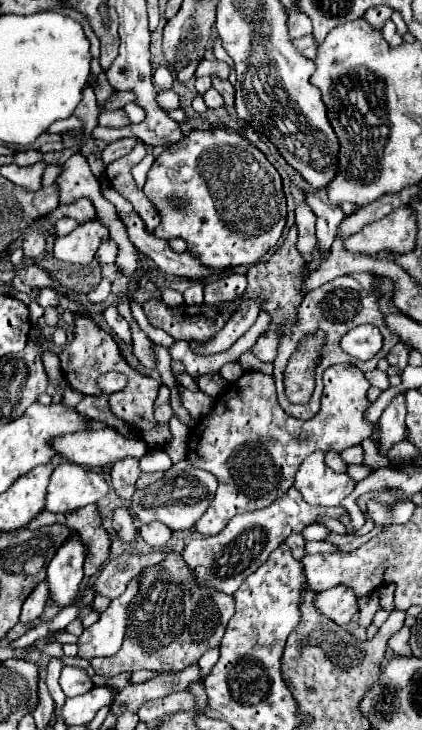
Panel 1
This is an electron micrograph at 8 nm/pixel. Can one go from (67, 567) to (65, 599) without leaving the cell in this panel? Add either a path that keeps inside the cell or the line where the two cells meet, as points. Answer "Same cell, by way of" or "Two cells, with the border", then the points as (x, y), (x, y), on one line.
Same cell, by way of (59, 583)

